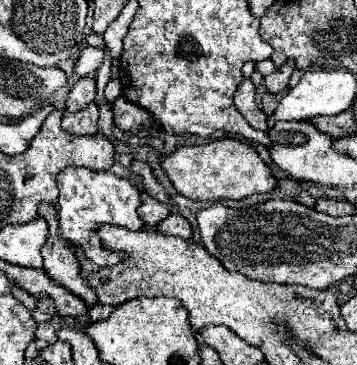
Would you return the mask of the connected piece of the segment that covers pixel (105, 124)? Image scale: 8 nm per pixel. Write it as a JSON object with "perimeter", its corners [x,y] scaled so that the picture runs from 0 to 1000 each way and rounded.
{"perimeter":[[[280,285],[275,290],[280,296],[280,367],[291,367],[291,373],[314,373],[314,312],[308,312],[308,296],[303,290],[291,290],[291,285]]]}

